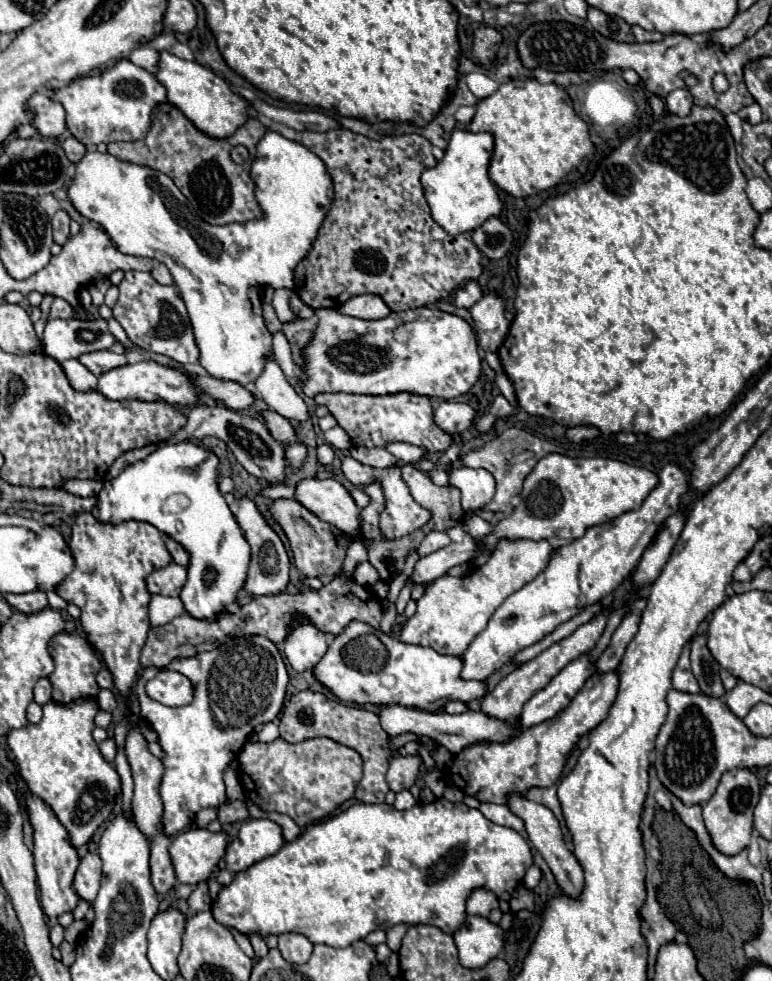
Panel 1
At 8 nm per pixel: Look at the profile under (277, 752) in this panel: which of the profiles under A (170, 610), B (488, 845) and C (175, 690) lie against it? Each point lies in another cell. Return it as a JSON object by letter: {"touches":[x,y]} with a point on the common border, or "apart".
{"A":"apart","B":{"touches":[322,819]},"C":"apart"}

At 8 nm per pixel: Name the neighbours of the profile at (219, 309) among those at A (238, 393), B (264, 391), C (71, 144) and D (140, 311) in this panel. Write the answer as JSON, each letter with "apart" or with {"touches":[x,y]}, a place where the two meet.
{"A":{"touches":[228,380]},"B":{"touches":[263,367]},"C":{"touches":[82,157]},"D":{"touches":[189,319]}}

